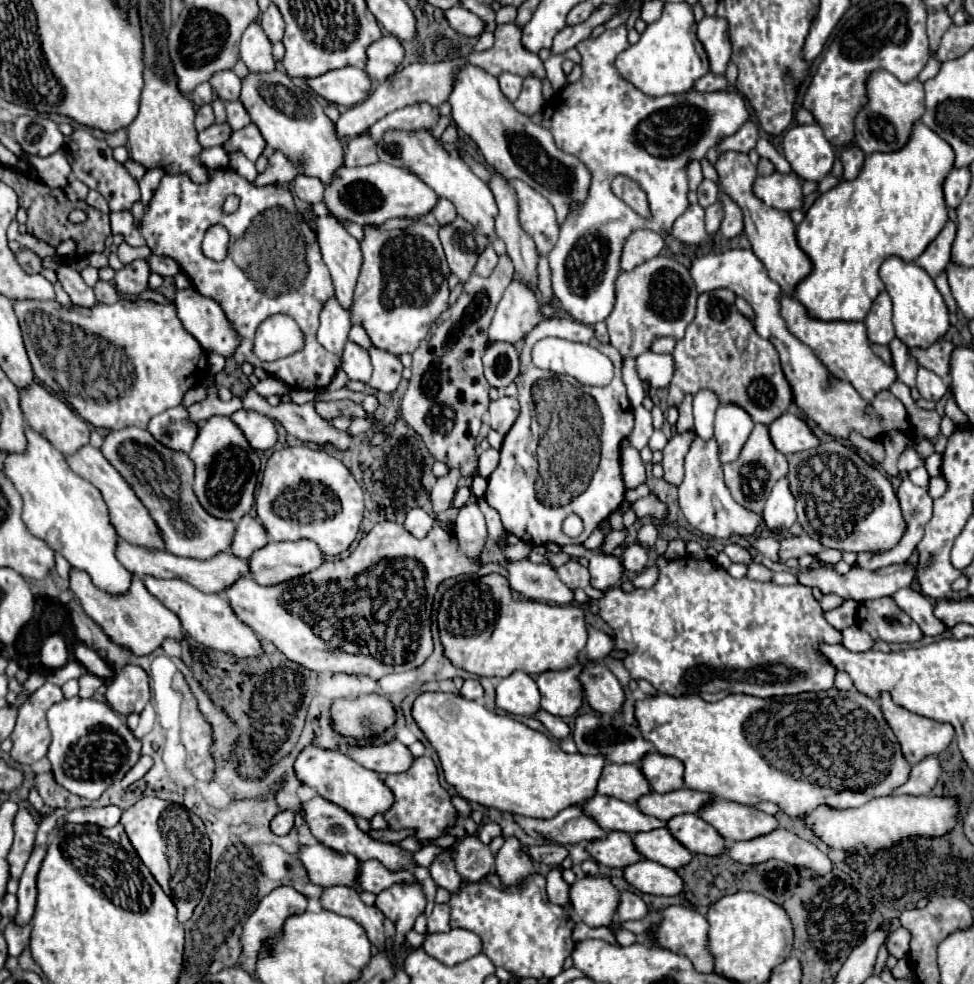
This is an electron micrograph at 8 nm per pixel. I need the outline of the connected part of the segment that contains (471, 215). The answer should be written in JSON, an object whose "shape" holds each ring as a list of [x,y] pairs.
{"shape":[[[390,130],[382,136],[380,142],[376,142],[376,154],[378,160],[416,174],[440,198],[450,200],[458,216],[468,220],[478,232],[494,236],[494,212],[498,212],[498,208],[490,188],[460,158],[452,158],[428,130]]]}

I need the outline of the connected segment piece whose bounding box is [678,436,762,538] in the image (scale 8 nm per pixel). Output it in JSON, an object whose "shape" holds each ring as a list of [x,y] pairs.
{"shape":[[[694,436],[690,444],[690,452],[686,454],[686,472],[684,472],[684,482],[678,486],[678,496],[680,496],[680,510],[690,522],[692,528],[700,530],[706,536],[714,538],[728,538],[732,534],[748,536],[754,534],[758,524],[762,522],[762,516],[754,516],[754,512],[746,512],[740,504],[734,502],[730,496],[730,490],[726,488],[722,480],[722,466],[718,460],[718,444],[716,440],[702,440],[700,436]]]}

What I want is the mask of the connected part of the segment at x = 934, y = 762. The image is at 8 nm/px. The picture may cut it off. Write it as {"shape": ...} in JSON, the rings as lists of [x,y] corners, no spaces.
{"shape":[[[928,756],[924,758],[920,764],[916,764],[912,768],[912,774],[908,778],[908,782],[904,786],[900,786],[898,790],[894,790],[894,794],[930,794],[930,790],[936,786],[938,778],[942,772],[942,764],[936,756]]]}

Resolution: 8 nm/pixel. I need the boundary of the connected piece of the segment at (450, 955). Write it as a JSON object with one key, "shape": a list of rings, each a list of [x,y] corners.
{"shape":[[[450,930],[446,934],[426,934],[422,950],[446,966],[454,966],[482,952],[482,940],[470,930]]]}

